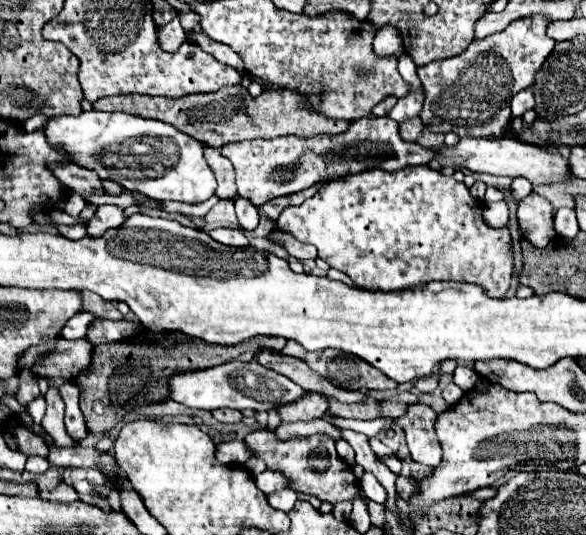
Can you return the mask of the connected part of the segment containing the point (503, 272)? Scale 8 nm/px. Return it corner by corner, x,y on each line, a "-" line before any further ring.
420,165
420,167
406,167
400,171
382,171
382,169
370,169
370,171
362,171
358,175
348,175
346,179
336,179
336,181
328,181
324,183
318,193
312,199
306,199
302,205
296,207
286,207
280,217
276,219
276,225
282,231
292,233
298,241
302,243
310,243
316,245
318,249
318,257
324,259
330,267
340,269
342,273
346,273
356,287
360,289
368,289
368,291
400,291
406,287
414,287
414,285
422,285
422,283
430,283
430,281
466,281
466,283
474,283
486,289
486,293
494,299
504,299
508,289
510,289
510,281
512,281
512,271
514,271
514,253
512,253
512,237
510,237
510,229
502,227
502,229
494,229
484,221
484,201
478,201
470,195
470,189
456,181
454,177
446,177
440,171
430,169
428,165

